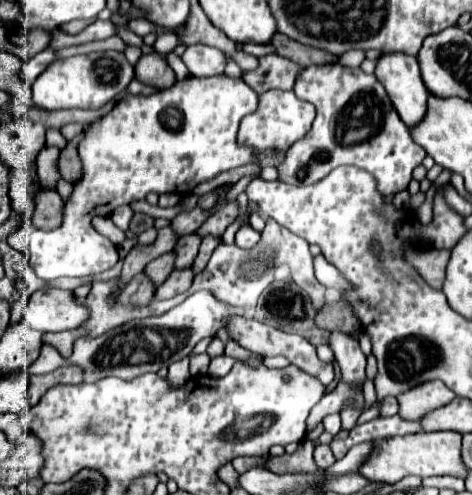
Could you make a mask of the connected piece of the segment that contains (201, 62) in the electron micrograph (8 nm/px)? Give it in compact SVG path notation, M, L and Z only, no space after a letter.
M203 44L187 46L181 60L189 68L191 76L197 76L197 78L223 74L223 68L225 68L225 56L221 60L221 52L217 48L203 46Z

